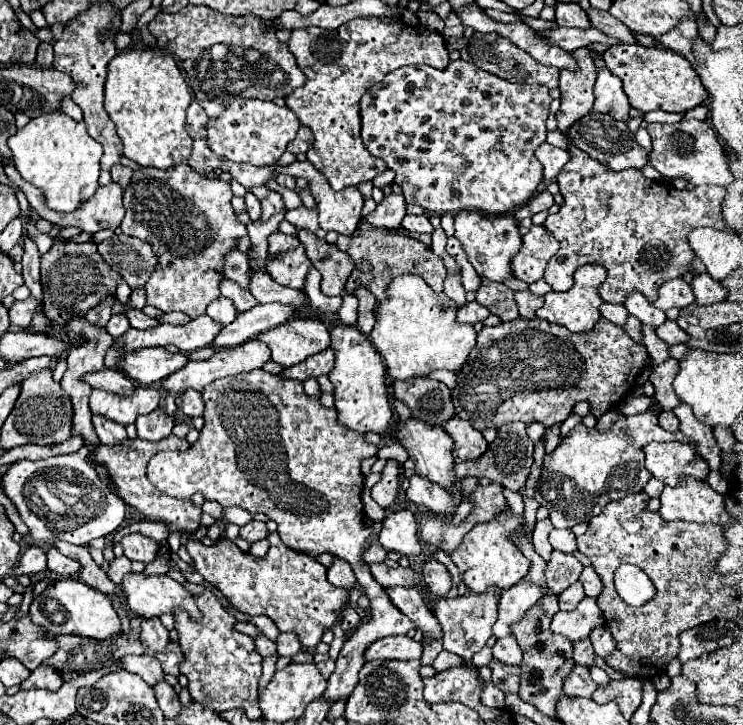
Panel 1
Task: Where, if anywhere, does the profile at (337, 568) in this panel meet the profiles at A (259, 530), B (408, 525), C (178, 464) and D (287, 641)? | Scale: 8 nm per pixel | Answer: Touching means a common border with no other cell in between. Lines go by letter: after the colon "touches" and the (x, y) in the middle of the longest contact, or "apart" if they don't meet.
A: apart
B: apart
C: touches (351, 567)
D: apart

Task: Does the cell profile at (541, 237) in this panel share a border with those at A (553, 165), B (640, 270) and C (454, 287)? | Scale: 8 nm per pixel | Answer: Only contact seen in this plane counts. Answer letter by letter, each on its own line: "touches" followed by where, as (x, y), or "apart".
A: apart
B: touches (555, 252)
C: apart

